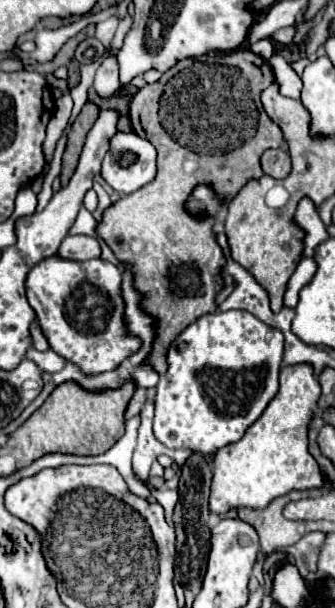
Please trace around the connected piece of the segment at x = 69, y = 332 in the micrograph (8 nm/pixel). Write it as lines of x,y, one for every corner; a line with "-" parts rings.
57,255
39,261
25,281
27,301
37,313
37,321
51,349
79,365
85,373
115,369
139,349
139,341
127,337
121,323
123,299
119,287
121,271
113,263
103,259
65,261

